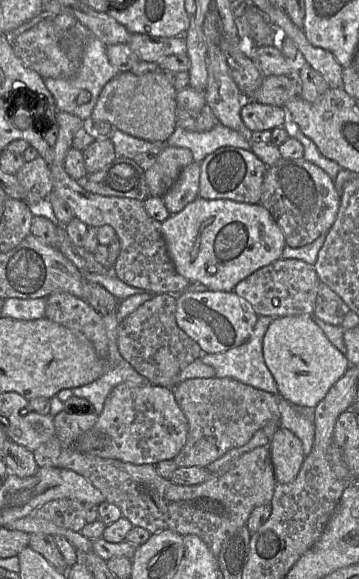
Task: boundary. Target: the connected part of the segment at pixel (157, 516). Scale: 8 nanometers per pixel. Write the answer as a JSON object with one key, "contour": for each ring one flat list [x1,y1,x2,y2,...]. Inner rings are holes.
{"contour":[[62,410,53,417,55,436,33,451,34,459,40,467,56,467,72,470,88,479,104,495,106,501,118,506,123,517,133,526,147,529,151,534,163,530,172,530,180,535,194,534,202,539,212,554,217,558,222,543,229,533,246,526,252,510,261,505,271,504,274,488,277,483,271,461,269,446,259,446,244,453,239,458,227,463,218,472,203,483,192,486,174,484,161,477,151,464,132,464,113,458,101,458,81,453,73,448,76,439,90,430,97,422,98,415,93,412,75,413]]}

